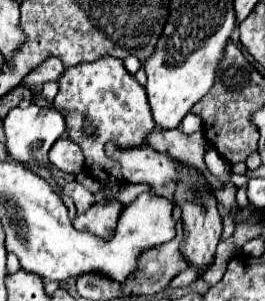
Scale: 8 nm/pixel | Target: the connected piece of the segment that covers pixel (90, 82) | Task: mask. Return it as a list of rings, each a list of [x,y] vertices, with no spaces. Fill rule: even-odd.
[[[100,57],[92,63],[78,63],[74,67],[66,67],[64,73],[58,79],[60,91],[54,99],[54,107],[66,111],[66,137],[72,139],[84,153],[84,161],[86,161],[86,171],[88,175],[92,175],[98,183],[100,183],[100,191],[98,197],[102,197],[104,201],[110,201],[110,191],[114,189],[124,189],[128,185],[128,181],[122,175],[122,167],[120,163],[110,157],[106,153],[106,145],[112,143],[118,149],[134,149],[134,147],[146,147],[146,135],[154,129],[154,119],[148,107],[148,99],[144,95],[144,87],[136,81],[134,75],[130,75],[122,63],[122,59],[116,57]],[[84,123],[90,123],[94,127],[94,131],[90,135],[84,133]]]

